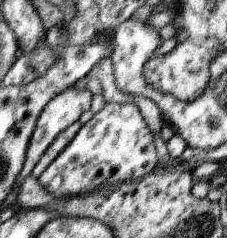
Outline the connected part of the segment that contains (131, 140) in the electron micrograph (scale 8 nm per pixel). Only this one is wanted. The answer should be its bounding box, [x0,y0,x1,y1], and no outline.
[37,104,158,197]

